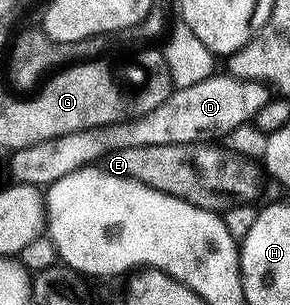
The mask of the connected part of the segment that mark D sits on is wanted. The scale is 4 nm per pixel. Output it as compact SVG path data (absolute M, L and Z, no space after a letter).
M213 75L202 82L183 89L175 88L166 101L166 114L160 121L161 128L172 133L173 144L210 143L222 139L225 133L241 127L245 121L253 122L259 111L272 99L272 89L265 81L249 81L229 75Z

